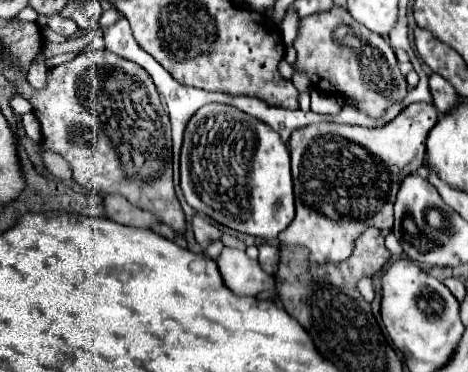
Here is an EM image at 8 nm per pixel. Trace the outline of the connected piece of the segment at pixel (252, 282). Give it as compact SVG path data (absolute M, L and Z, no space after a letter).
M224 247L216 263L226 287L230 287L236 295L258 295L272 287L272 275L262 271L258 261L250 259L240 249Z

